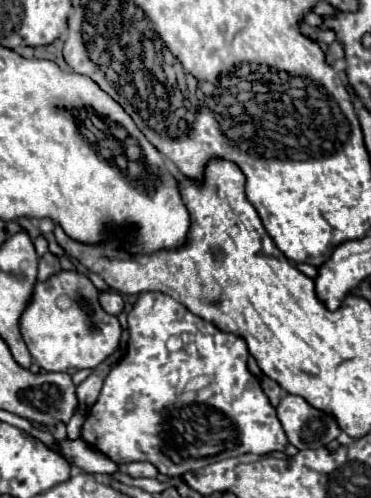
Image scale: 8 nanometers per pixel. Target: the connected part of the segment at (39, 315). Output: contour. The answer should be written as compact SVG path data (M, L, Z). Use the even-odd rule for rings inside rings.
M59 272L45 282L35 282L29 304L19 318L21 336L33 360L47 372L75 374L81 368L95 368L109 358L121 336L121 324L115 316L107 314L99 304L99 290L93 282L79 272ZM57 298L69 298L71 306L61 308Z

